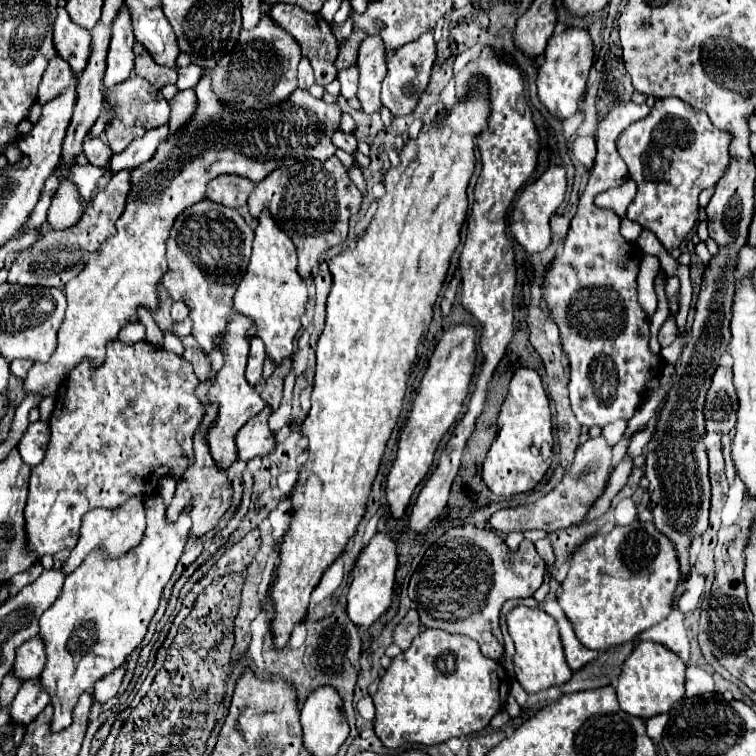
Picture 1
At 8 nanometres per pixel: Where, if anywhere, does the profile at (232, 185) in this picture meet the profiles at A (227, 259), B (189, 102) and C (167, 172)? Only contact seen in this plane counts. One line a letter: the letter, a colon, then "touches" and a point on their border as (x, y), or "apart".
A: touches (222, 203)
B: apart
C: touches (228, 173)

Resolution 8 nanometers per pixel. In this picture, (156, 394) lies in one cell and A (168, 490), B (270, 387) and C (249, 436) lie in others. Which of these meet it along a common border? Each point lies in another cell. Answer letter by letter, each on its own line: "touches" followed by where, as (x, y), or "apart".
A: touches (165, 476)
B: apart
C: apart

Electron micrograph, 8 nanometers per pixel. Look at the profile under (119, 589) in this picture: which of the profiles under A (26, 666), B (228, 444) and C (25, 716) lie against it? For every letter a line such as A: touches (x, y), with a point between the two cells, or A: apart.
A: touches (44, 653)
B: apart
C: touches (44, 689)

